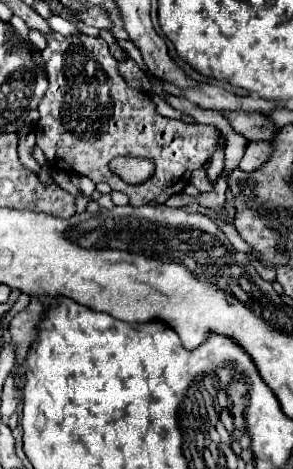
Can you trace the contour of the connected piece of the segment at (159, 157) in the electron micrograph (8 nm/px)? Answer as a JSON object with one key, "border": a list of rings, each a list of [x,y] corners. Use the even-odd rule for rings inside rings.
{"border":[[[55,31],[47,33],[47,47],[41,51],[45,69],[49,75],[49,89],[39,103],[39,121],[35,125],[37,147],[45,153],[49,167],[61,169],[67,173],[77,173],[89,177],[93,183],[105,181],[115,191],[123,191],[131,197],[133,207],[141,207],[147,203],[165,203],[171,195],[181,193],[189,185],[189,177],[195,169],[205,165],[215,151],[217,145],[217,129],[213,125],[201,123],[185,123],[179,119],[163,117],[155,111],[155,103],[143,91],[133,91],[125,85],[117,71],[117,61],[109,53],[109,45],[101,37],[91,35],[69,35],[63,37]],[[115,157],[141,157],[151,159],[155,163],[155,173],[141,187],[127,185],[117,173],[111,171],[109,163]]]}

